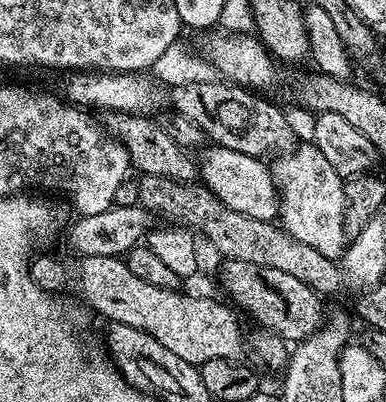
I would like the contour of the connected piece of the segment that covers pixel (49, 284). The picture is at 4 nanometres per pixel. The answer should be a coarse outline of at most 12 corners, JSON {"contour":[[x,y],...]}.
{"contour":[[40,255],[44,291],[78,291],[105,321],[183,361],[237,359],[228,302],[159,289],[124,258]]}

